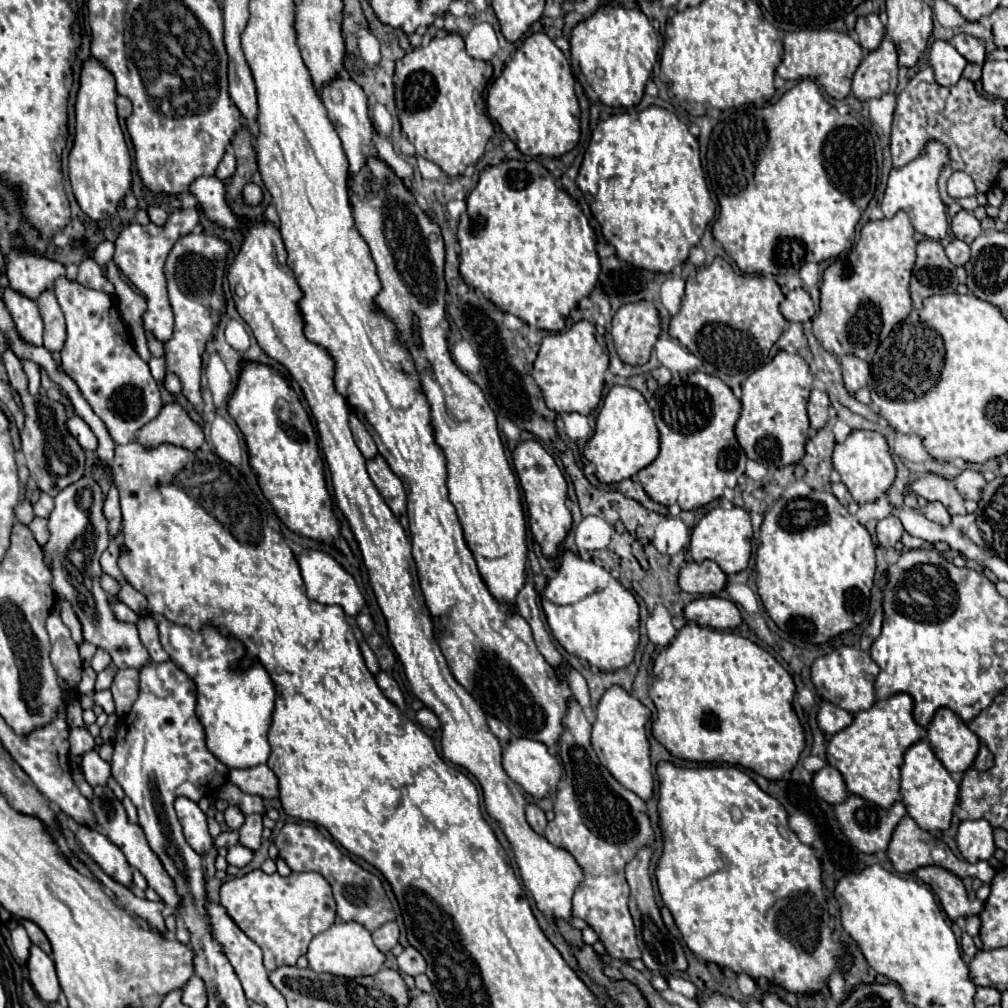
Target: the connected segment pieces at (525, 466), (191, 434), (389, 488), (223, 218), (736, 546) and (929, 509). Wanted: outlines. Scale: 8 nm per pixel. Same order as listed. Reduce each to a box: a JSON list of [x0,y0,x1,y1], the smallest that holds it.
[[514,440,572,558],[136,400,206,450],[366,454,406,516],[190,176,238,228],[690,508,752,574],[918,502,950,524]]

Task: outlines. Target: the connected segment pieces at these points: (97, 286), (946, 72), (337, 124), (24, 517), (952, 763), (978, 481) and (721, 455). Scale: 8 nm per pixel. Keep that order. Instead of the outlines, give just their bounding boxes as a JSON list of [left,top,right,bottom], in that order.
[[78,258,114,294],[930,40,966,86],[320,74,376,176],[16,496,34,526],[928,708,980,774],[954,470,986,502],[638,372,748,510]]

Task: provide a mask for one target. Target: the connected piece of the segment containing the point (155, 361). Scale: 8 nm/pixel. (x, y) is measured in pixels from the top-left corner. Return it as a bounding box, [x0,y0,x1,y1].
[148,358,166,384]

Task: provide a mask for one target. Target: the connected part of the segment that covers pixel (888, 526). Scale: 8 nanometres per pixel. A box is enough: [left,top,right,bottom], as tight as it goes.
[876,516,904,548]

